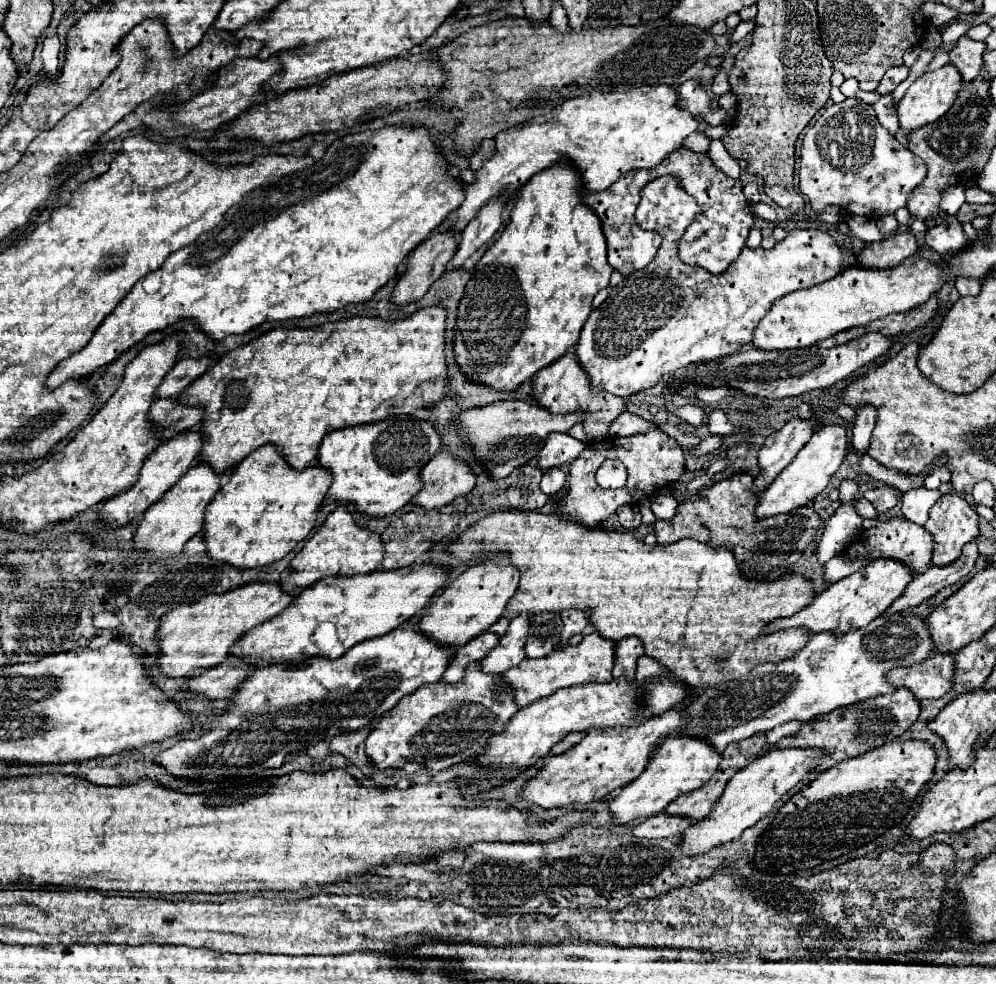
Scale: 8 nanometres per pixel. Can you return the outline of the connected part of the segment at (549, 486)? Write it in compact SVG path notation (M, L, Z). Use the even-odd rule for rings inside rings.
M551 468L543 474L543 480L541 480L541 490L549 496L557 494L563 486L565 486L565 480L567 480L567 474L561 470L561 468Z

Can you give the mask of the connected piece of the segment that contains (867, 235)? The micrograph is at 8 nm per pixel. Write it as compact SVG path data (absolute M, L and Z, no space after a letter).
M851 216L847 220L849 224L849 230L853 236L865 240L865 242L875 242L875 240L881 240L883 236L879 234L877 226L875 226L875 220L869 220L869 218L863 218L863 216Z

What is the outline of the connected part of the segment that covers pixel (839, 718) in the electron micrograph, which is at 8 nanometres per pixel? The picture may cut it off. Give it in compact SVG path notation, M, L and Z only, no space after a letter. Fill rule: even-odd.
M897 688L895 694L869 698L867 702L855 702L847 708L837 708L831 714L821 716L819 722L815 722L811 726L803 726L803 730L797 736L779 740L777 748L819 746L829 754L835 752L835 750L841 750L841 752L845 752L847 758L859 756L863 752L869 752L877 746L883 746L883 744L895 740L897 736L901 736L919 718L919 712L921 712L921 704L911 694L911 690Z

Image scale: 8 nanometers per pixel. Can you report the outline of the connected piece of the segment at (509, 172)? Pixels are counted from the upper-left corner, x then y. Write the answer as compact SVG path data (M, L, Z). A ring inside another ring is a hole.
M615 86L608 91L589 90L555 106L547 116L537 116L523 126L503 130L495 136L497 154L477 170L477 180L467 186L467 198L451 222L451 230L463 230L479 206L499 192L521 188L533 174L567 156L581 172L585 188L599 192L609 188L621 174L635 168L655 168L667 154L681 150L685 138L699 128L699 120L679 106L673 86Z

